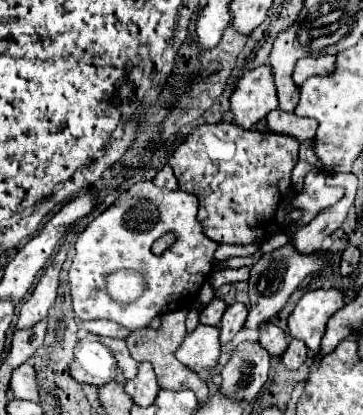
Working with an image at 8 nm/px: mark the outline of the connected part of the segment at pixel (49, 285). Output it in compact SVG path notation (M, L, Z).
M60 249L52 263L46 267L44 275L40 277L40 281L36 283L30 299L20 307L20 315L16 321L16 331L18 329L30 329L36 323L40 323L42 319L46 319L48 309L52 307L54 299L56 299L56 287L58 287L58 275L62 269L62 261L66 259L66 249Z

